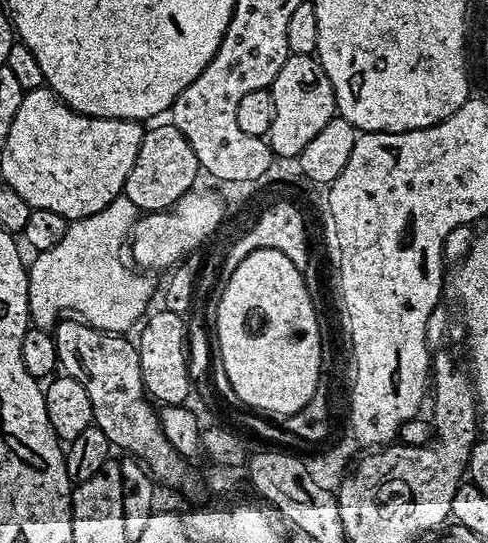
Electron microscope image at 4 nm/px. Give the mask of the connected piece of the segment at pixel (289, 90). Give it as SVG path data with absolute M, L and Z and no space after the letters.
M292 53L285 59L285 67L277 71L277 79L273 79L270 90L273 123L265 140L276 158L298 158L306 145L324 129L325 123L337 115L333 83L329 83L329 75L325 75L325 67L321 67L318 56Z

